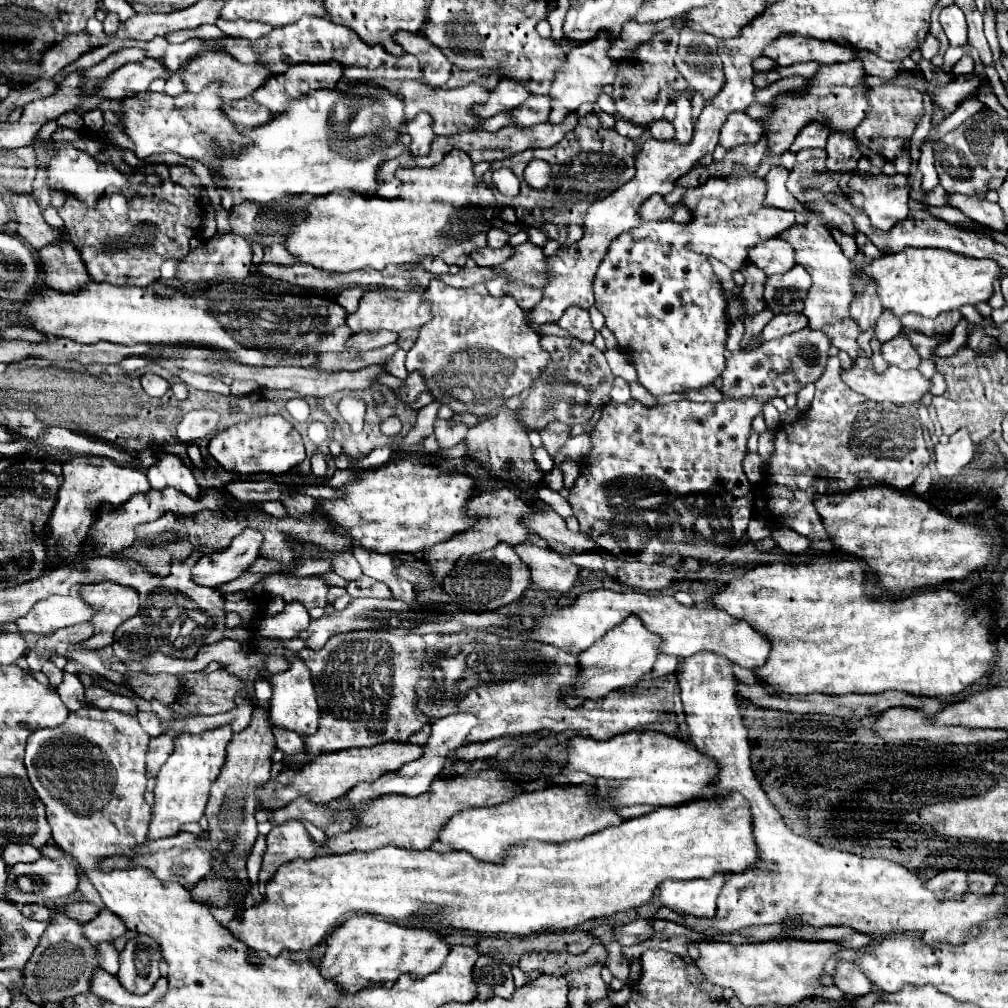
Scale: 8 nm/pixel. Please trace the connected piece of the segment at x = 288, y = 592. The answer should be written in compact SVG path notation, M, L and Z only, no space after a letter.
M274 576L264 578L262 586L266 588L266 596L282 596L286 602L302 602L308 610L312 608L324 608L328 584L318 578L292 578L292 576Z

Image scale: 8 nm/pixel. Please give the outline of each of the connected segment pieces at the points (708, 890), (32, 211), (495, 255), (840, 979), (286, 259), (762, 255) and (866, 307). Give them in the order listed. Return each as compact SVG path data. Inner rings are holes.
M714 874L708 880L666 880L658 888L660 902L682 916L712 918L724 880L724 874Z
M14 194L10 200L10 210L18 222L16 234L32 248L40 250L56 240L62 240L62 234L44 222L40 208L30 194Z
M502 246L502 248L498 248L498 250L492 250L492 248L484 248L484 250L476 250L476 252L472 252L470 256L474 258L474 262L478 264L478 266L492 266L492 264L500 264L500 262L504 262L504 258L510 258L510 254L512 254L512 246Z
M838 962L832 974L834 986L848 996L864 996L872 990L872 982L852 962Z
M268 244L264 246L264 260L266 262L280 262L280 264L292 264L294 258L286 252L282 244Z
M772 238L768 242L752 246L748 250L748 260L754 266L758 266L766 276L784 274L792 266L796 266L796 262L794 262L794 248L782 238Z
M870 284L862 296L854 296L850 304L850 318L860 326L862 332L874 328L880 318L880 298L876 294L876 286Z

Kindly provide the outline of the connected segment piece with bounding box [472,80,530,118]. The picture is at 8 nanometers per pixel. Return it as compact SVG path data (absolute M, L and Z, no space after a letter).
M502 80L492 92L490 98L484 104L476 104L472 110L474 114L478 114L480 118L490 118L498 112L504 110L512 110L516 106L520 106L530 94L526 92L526 88L522 84L516 84L514 80Z

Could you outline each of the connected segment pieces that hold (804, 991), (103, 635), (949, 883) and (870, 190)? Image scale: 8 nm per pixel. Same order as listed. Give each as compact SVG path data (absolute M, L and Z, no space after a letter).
M694 942L700 956L694 960L700 974L722 988L730 988L744 1006L792 1006L810 998L820 986L818 976L828 958L838 954L832 942L758 942L758 944L724 944L724 942Z
M116 582L84 584L80 588L80 598L96 610L90 620L94 634L88 640L80 642L80 646L86 650L100 650L104 646L110 646L114 640L114 630L124 620L132 618L140 608L136 590L120 586Z
M962 870L938 872L926 884L928 884L928 890L932 890L936 894L936 898L940 898L940 900L954 898L954 894L964 894L968 890L966 872L962 872Z
M854 175L848 183L864 196L864 212L874 228L890 230L908 218L908 178L896 176Z

